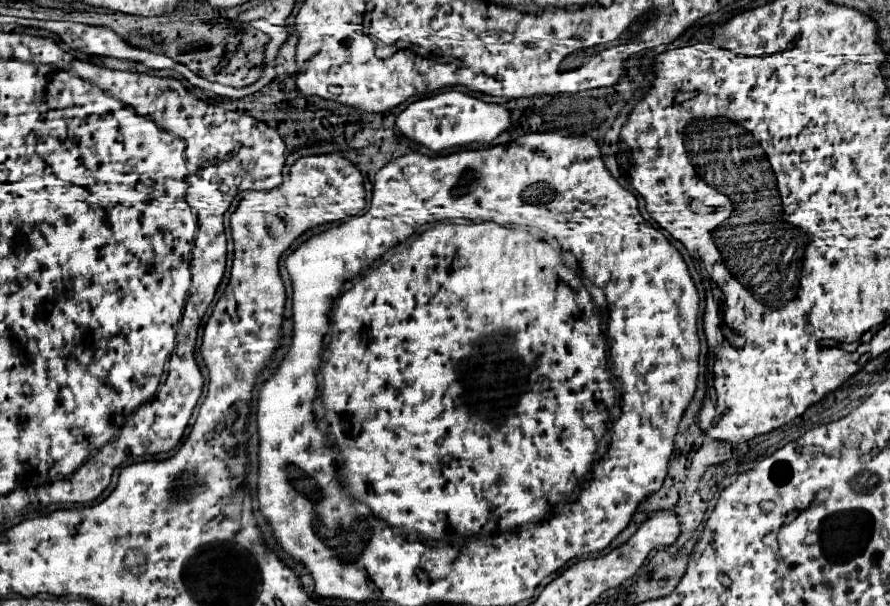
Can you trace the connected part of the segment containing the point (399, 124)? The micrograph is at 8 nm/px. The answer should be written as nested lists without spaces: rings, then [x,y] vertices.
[[[443,91],[431,97],[413,101],[405,111],[397,115],[395,127],[409,139],[429,147],[431,151],[441,151],[471,143],[491,143],[511,125],[511,111],[505,105],[485,103],[473,95],[461,91]]]

